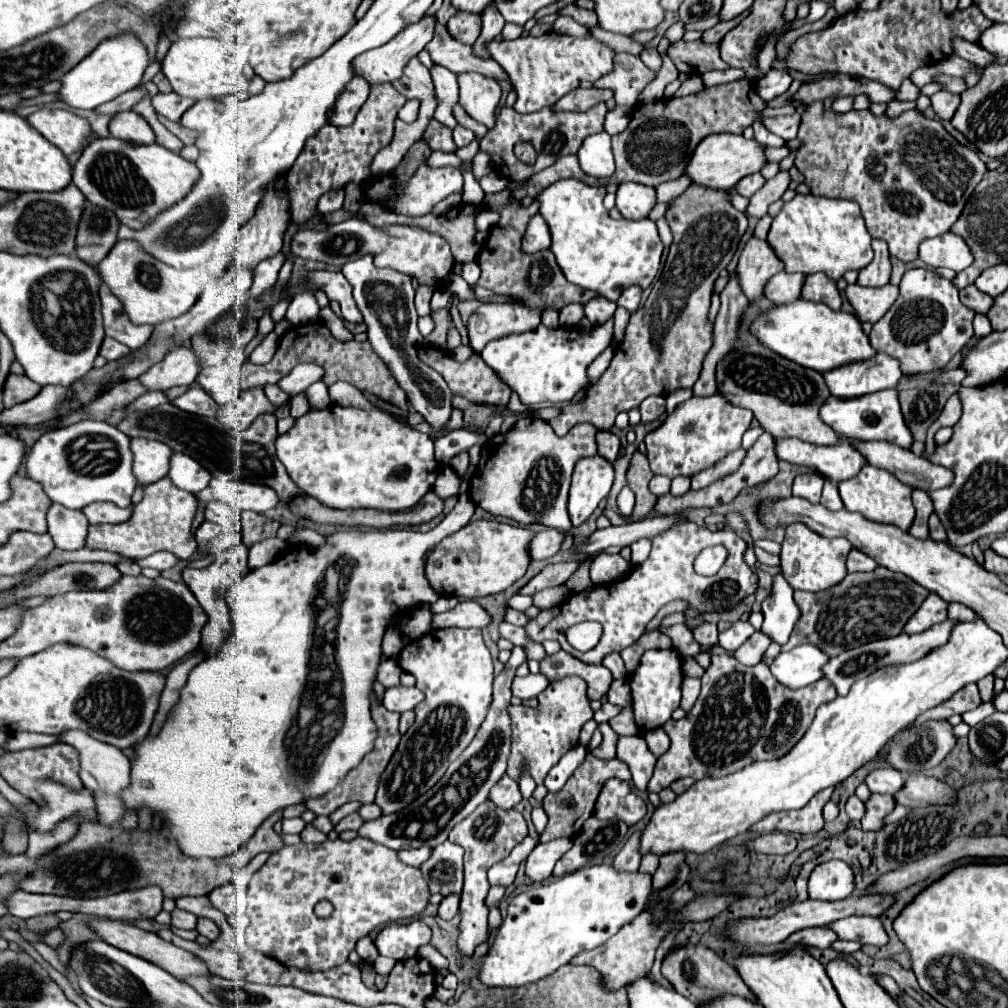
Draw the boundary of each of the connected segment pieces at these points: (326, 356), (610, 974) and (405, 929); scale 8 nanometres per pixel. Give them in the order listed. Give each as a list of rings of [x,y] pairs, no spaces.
[[[321,322],[315,324],[307,324],[307,326],[297,326],[285,332],[277,354],[273,356],[273,360],[269,364],[263,366],[255,366],[245,362],[241,368],[241,388],[253,388],[253,386],[261,386],[261,384],[275,384],[279,382],[283,376],[287,376],[291,372],[291,368],[295,368],[299,362],[315,362],[319,366],[325,368],[325,376],[323,382],[327,386],[331,386],[337,380],[345,380],[353,386],[357,386],[361,392],[371,392],[377,398],[391,402],[395,406],[399,406],[401,410],[407,410],[407,400],[403,390],[397,386],[397,382],[393,380],[389,368],[385,366],[385,362],[369,348],[369,342],[339,342],[331,336],[329,328],[323,326]]]
[[[641,912],[641,916],[637,916],[635,920],[631,920],[625,926],[621,926],[617,936],[611,936],[605,944],[597,946],[593,950],[583,950],[577,956],[573,956],[571,964],[589,964],[589,966],[597,968],[603,974],[603,986],[617,990],[617,988],[625,986],[627,982],[633,982],[639,976],[649,974],[649,970],[653,966],[655,950],[661,944],[667,930],[669,930],[669,916],[663,920],[663,924],[651,926],[651,916],[647,912]]]
[[[421,920],[407,924],[391,922],[375,934],[375,946],[381,956],[415,956],[421,944],[427,944],[431,930]]]

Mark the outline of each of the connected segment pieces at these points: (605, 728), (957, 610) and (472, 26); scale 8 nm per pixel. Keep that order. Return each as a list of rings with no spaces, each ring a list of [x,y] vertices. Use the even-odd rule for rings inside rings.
[[[599,724],[599,730],[601,730],[601,734],[603,734],[603,742],[601,742],[601,746],[597,746],[595,750],[591,750],[592,754],[598,758],[606,758],[608,757],[609,753],[609,759],[611,758],[611,752],[612,752],[612,758],[616,757],[616,744],[617,744],[617,734],[609,728],[609,724]],[[604,752],[606,752],[606,757],[604,757]]]
[[[951,602],[951,604],[949,604],[949,618],[955,618],[955,620],[959,620],[959,622],[969,622],[969,620],[975,620],[975,614],[973,614],[973,610],[969,610],[965,604]]]
[[[457,10],[449,18],[449,22],[447,22],[447,30],[459,42],[463,42],[463,44],[475,44],[475,40],[481,34],[481,16],[475,14],[475,12]]]

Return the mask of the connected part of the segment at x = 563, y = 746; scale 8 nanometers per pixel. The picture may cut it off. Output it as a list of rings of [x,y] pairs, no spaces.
[[[569,676],[557,682],[551,682],[539,696],[537,708],[527,706],[509,706],[509,718],[511,718],[511,752],[507,758],[507,776],[513,780],[519,780],[523,766],[531,774],[533,780],[545,780],[547,772],[559,762],[571,746],[579,744],[579,732],[581,726],[593,718],[593,710],[589,708],[587,698],[587,684],[585,680],[577,676]]]

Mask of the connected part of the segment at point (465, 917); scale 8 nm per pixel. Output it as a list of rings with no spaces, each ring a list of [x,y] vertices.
[[[483,802],[475,812],[461,820],[451,832],[449,840],[457,842],[465,850],[465,884],[461,892],[461,904],[459,904],[459,938],[457,938],[457,950],[461,956],[471,956],[479,944],[489,940],[489,922],[487,914],[489,908],[485,906],[485,896],[489,890],[487,882],[487,870],[497,864],[499,860],[507,858],[509,852],[527,836],[527,822],[525,818],[515,810],[503,810],[495,804]]]

